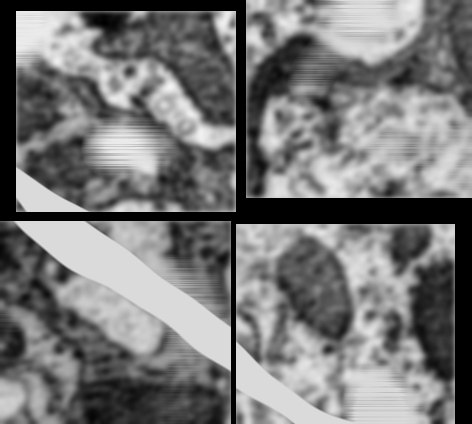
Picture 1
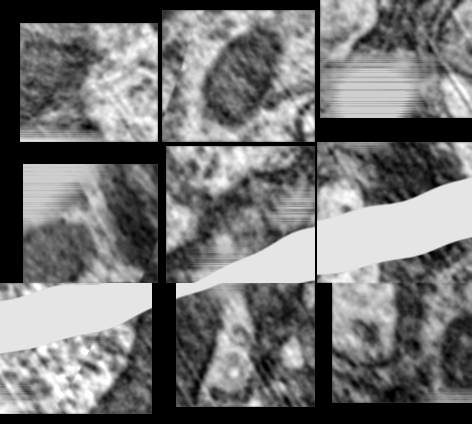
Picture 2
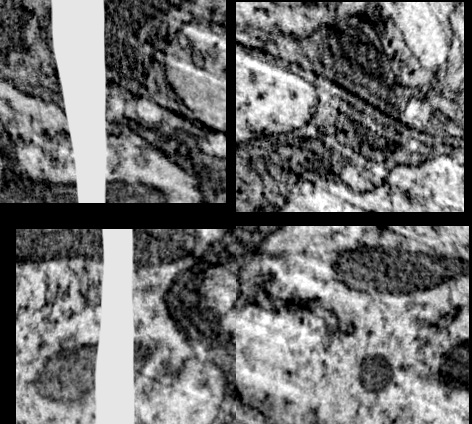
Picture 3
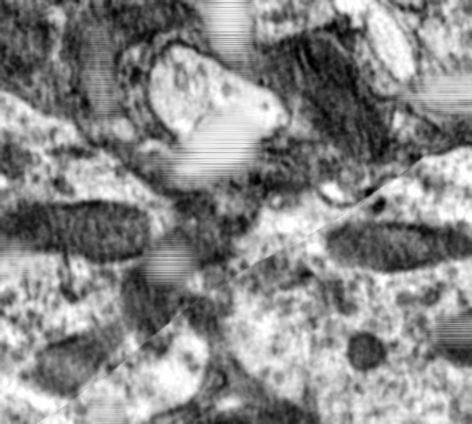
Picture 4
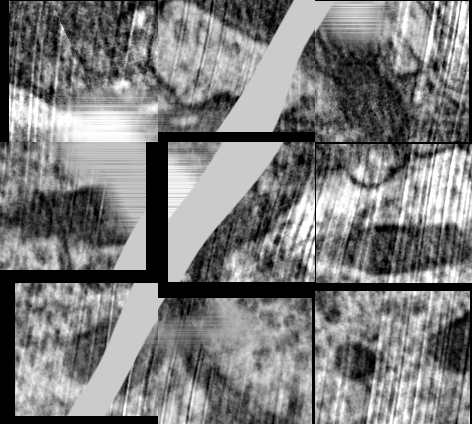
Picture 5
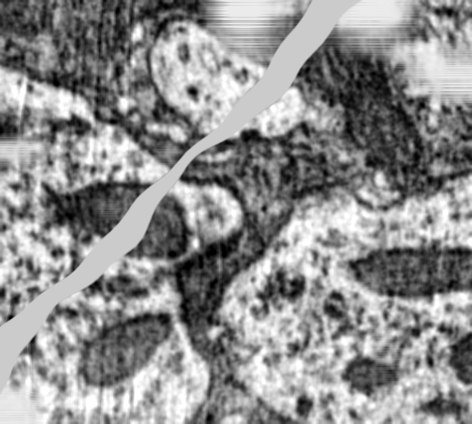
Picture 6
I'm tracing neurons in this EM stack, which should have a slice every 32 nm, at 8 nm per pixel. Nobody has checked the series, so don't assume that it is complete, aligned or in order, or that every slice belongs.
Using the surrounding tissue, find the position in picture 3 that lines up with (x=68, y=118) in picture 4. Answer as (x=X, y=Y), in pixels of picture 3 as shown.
(x=53, y=98)

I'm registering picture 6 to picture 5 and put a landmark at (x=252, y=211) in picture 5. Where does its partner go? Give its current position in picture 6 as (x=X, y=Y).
(x=242, y=231)

